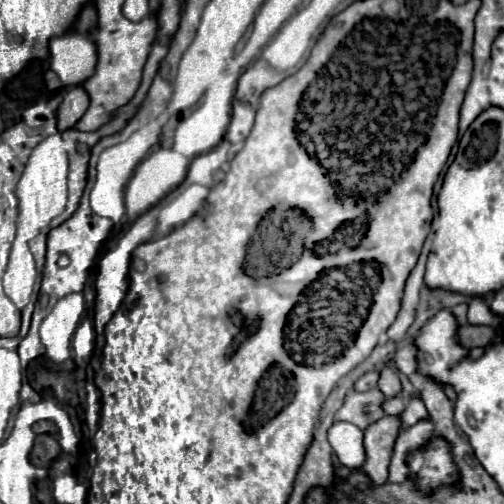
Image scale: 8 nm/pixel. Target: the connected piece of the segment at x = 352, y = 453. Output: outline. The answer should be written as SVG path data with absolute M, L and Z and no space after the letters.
M336 422L328 430L328 442L332 444L340 464L350 470L362 468L366 460L363 439L364 432L353 424Z

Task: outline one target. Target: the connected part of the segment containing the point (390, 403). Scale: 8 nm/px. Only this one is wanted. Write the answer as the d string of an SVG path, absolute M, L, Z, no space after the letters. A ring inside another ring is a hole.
M396 396L396 398L388 398L386 402L384 402L384 410L386 410L386 414L392 414L392 416L400 416L402 412L404 412L404 400L400 398L400 396Z

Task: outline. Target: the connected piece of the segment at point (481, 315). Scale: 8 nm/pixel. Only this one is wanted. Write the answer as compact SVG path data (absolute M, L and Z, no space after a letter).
M472 298L470 302L470 310L468 310L468 322L470 324L490 324L490 326L498 326L500 318L494 316L488 308L488 304L482 298Z

